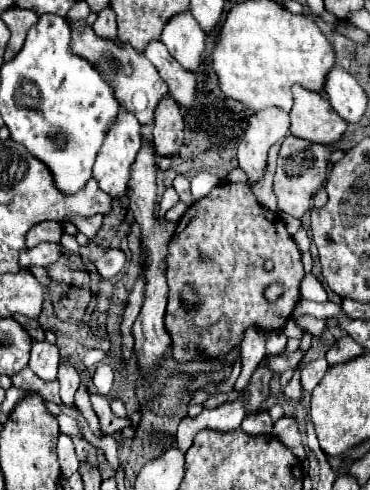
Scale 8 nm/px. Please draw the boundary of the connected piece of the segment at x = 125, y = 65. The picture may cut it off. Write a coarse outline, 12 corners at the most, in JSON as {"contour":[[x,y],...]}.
{"contour":[[71,23],[73,51],[111,73],[121,107],[153,123],[167,83],[145,55]]}

